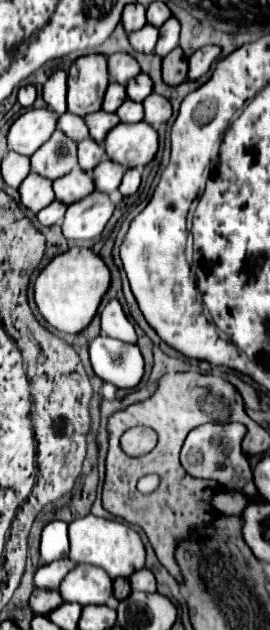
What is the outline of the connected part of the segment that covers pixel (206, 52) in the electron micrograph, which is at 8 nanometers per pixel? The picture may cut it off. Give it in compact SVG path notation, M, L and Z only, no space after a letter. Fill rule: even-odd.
M203 46L199 48L193 56L189 56L189 80L197 80L199 76L203 76L205 72L209 72L213 60L219 56L221 48L219 46Z

